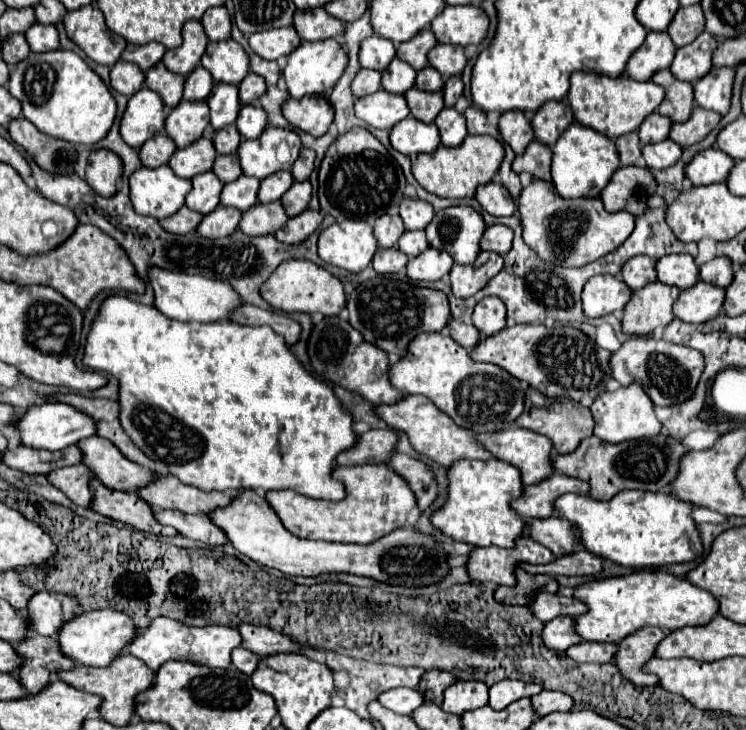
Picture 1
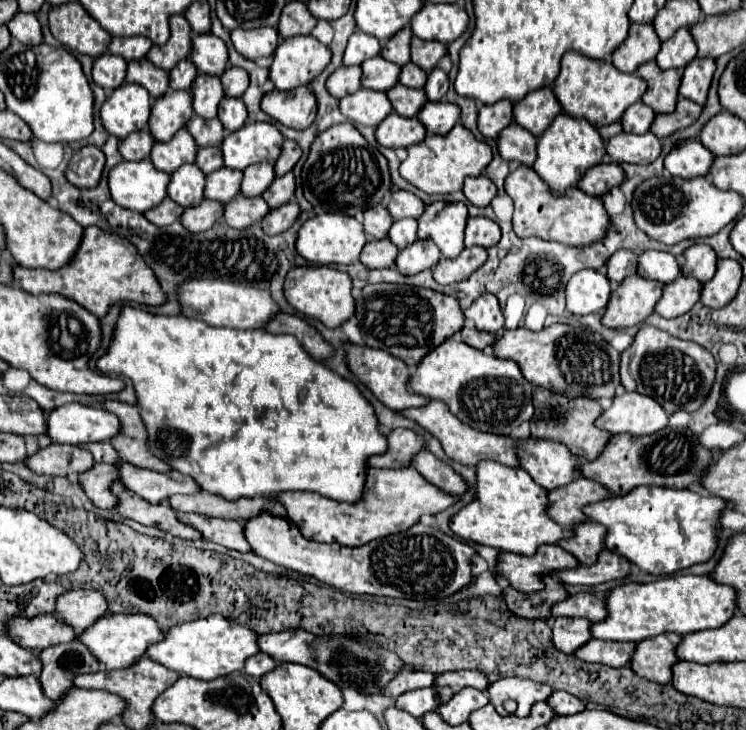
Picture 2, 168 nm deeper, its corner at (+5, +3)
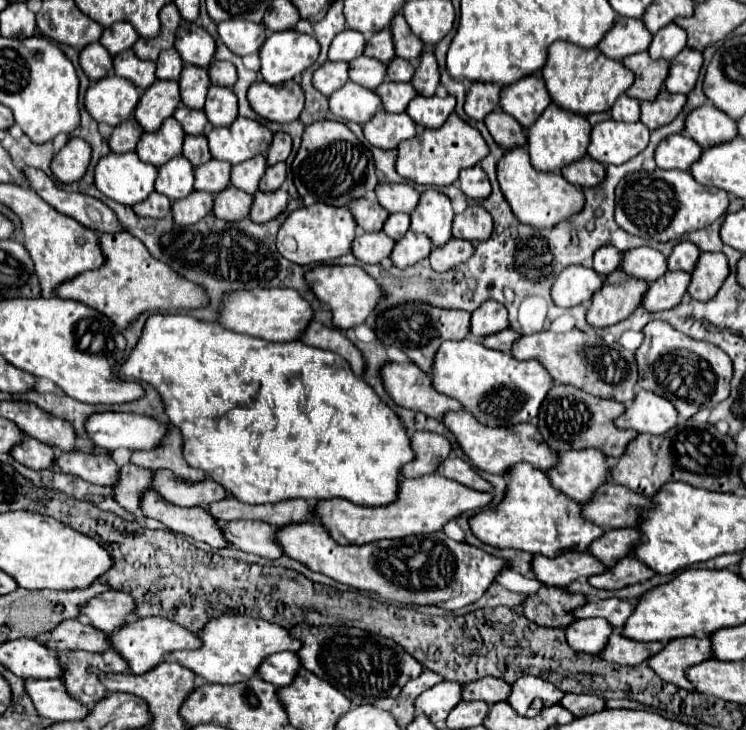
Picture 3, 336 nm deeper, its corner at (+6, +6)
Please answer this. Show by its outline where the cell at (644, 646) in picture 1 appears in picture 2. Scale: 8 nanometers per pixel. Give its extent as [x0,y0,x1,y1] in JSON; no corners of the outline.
[630,632,682,684]

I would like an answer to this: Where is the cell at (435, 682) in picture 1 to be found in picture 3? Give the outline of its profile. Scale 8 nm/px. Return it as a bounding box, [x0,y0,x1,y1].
[463,677,511,705]

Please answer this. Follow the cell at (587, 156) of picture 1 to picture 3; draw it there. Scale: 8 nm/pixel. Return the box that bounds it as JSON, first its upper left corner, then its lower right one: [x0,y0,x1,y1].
[527,103,591,173]

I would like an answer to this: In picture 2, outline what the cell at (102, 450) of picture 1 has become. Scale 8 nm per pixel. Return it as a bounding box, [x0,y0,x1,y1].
[116,460,200,504]

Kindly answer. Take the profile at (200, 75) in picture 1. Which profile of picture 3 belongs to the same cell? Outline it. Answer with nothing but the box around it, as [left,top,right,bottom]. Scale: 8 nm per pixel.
[157,49,183,81]

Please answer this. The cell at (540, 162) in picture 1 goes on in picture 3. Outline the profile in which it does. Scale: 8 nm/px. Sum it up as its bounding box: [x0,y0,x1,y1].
[485,109,525,149]

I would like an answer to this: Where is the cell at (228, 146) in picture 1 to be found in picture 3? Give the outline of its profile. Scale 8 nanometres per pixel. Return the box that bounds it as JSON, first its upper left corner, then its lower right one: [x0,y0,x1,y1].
[173,105,207,135]

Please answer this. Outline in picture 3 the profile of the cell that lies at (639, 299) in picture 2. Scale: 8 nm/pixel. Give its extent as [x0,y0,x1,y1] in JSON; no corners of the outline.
[587,269,647,327]

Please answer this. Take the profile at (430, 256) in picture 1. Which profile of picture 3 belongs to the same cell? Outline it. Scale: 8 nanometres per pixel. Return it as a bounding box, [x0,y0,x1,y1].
[391,229,431,267]

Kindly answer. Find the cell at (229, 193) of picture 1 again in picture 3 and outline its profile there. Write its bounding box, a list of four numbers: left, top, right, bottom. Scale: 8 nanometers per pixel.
[193,159,231,193]

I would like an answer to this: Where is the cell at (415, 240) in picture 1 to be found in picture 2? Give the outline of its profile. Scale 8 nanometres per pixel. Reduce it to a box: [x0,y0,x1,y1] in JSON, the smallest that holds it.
[388,220,418,250]

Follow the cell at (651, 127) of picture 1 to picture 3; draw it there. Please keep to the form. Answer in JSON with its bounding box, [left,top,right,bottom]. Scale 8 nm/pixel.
[611,95,639,121]

